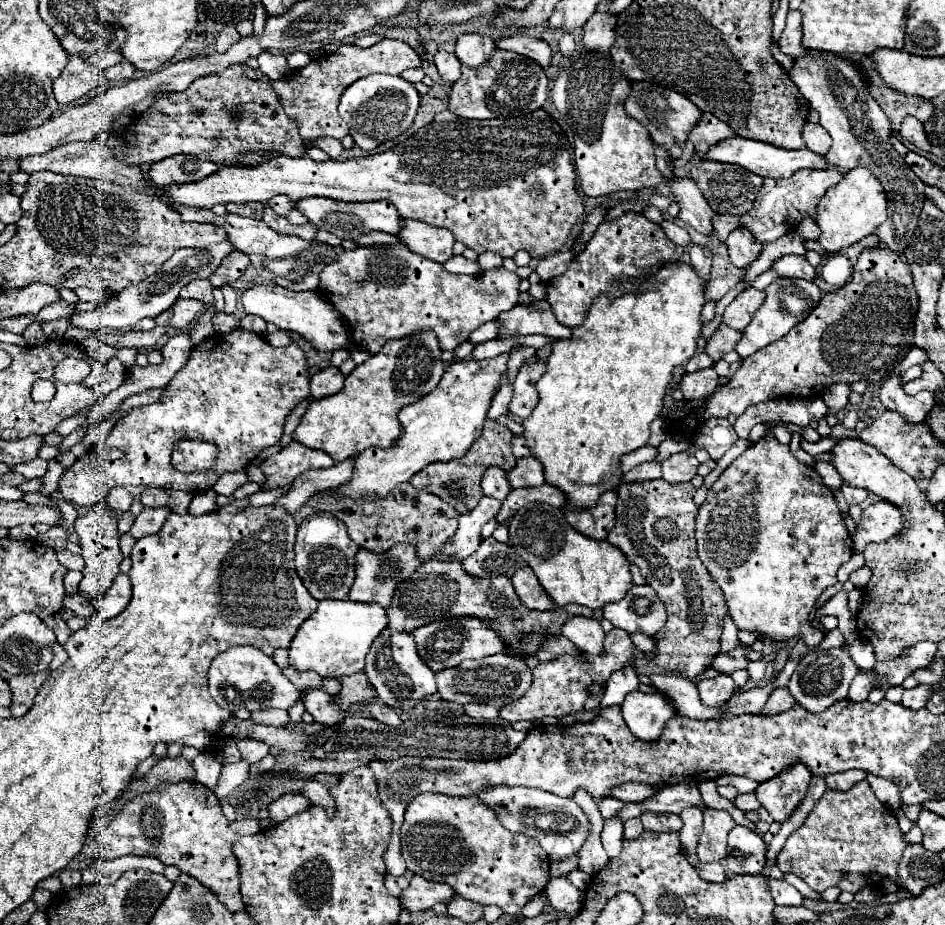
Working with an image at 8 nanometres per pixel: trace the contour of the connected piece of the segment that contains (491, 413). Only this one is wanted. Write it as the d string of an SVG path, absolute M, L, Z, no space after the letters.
M502 375L500 387L498 387L498 391L494 393L492 403L490 403L490 409L488 409L488 419L496 421L498 417L506 415L510 401L512 401L512 383L508 381L508 375Z

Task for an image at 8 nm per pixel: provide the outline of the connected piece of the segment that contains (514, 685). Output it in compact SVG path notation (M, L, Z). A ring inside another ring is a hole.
M496 653L490 657L484 657L480 661L464 661L458 667L444 669L436 673L436 683L438 683L438 693L444 701L454 701L454 703L488 703L494 707L502 707L502 703L508 703L508 699L518 699L528 687L530 687L530 669L522 659L510 657L506 653Z

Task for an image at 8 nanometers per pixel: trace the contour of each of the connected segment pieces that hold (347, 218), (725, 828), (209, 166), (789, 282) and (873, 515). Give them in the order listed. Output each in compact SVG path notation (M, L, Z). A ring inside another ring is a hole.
M306 197L294 203L294 207L306 215L318 229L330 231L338 235L340 239L358 239L364 233L370 231L386 231L392 235L398 235L400 231L400 215L396 207L388 201L372 201L372 203L346 203L338 199L328 199L328 197Z
M704 809L704 827L698 841L698 859L702 863L720 861L726 855L726 837L736 825L732 815L722 809Z
M174 155L166 157L150 167L150 179L156 185L168 183L190 183L218 171L218 165L210 161L200 161L192 155Z
M776 279L774 283L770 283L766 287L764 293L766 293L764 303L754 313L750 325L746 327L742 339L736 345L736 351L742 359L752 355L754 351L766 347L768 343L784 337L796 323L804 321L810 315L810 311L816 307L816 303L820 301L820 295L822 295L822 291L812 281L804 281L804 279Z
M880 499L862 511L860 529L852 537L854 549L862 553L868 543L886 541L894 535L900 535L902 531L904 531L904 515L900 507L894 507L894 503Z

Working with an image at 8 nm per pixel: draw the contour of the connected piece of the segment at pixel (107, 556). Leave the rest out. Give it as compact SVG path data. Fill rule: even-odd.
M96 503L90 509L90 513L86 513L86 515L106 515L106 517L84 517L84 519L78 517L76 523L74 523L76 533L80 537L82 559L86 561L86 567L82 569L84 579L80 581L78 591L86 599L96 599L96 597L104 595L110 589L114 577L120 573L120 563L122 563L124 555L122 555L122 551L118 547L118 539L120 539L118 527L116 527L118 525L118 517L110 511L110 507L106 503Z

